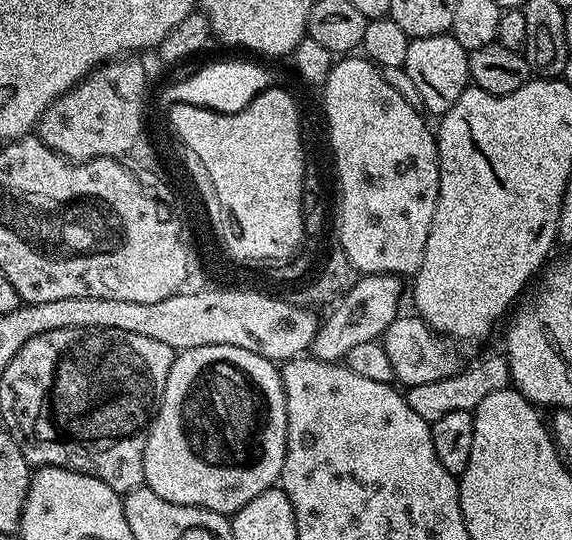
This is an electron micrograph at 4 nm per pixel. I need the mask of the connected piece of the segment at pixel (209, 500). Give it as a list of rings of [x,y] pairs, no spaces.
[[[203,345],[195,349],[180,352],[171,365],[171,373],[167,373],[167,385],[163,389],[161,406],[158,407],[149,428],[147,445],[143,453],[144,486],[150,487],[163,501],[171,501],[175,505],[191,505],[211,509],[220,515],[233,516],[247,501],[259,497],[268,487],[278,486],[283,469],[283,461],[287,453],[287,401],[281,380],[278,364],[259,353],[251,353],[247,349],[239,349],[235,345]]]

